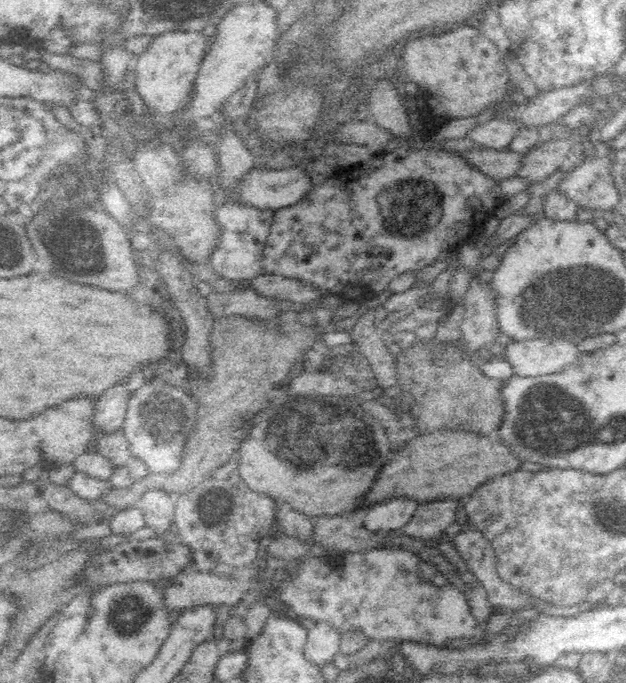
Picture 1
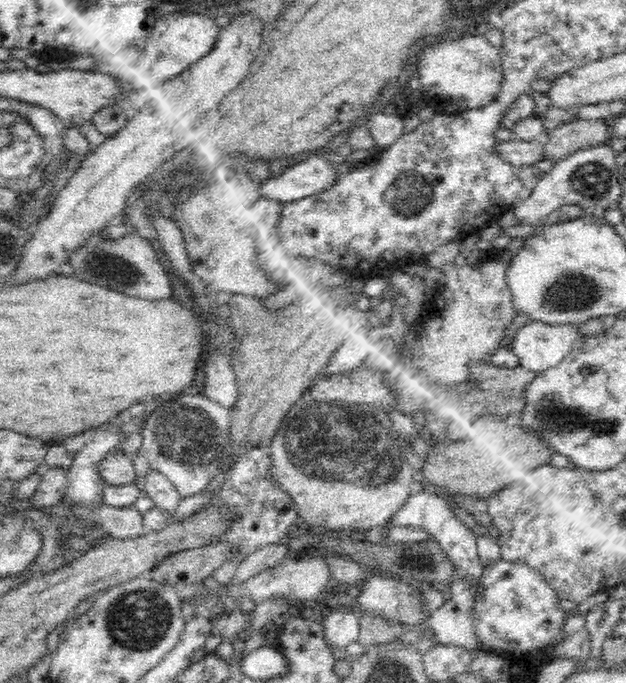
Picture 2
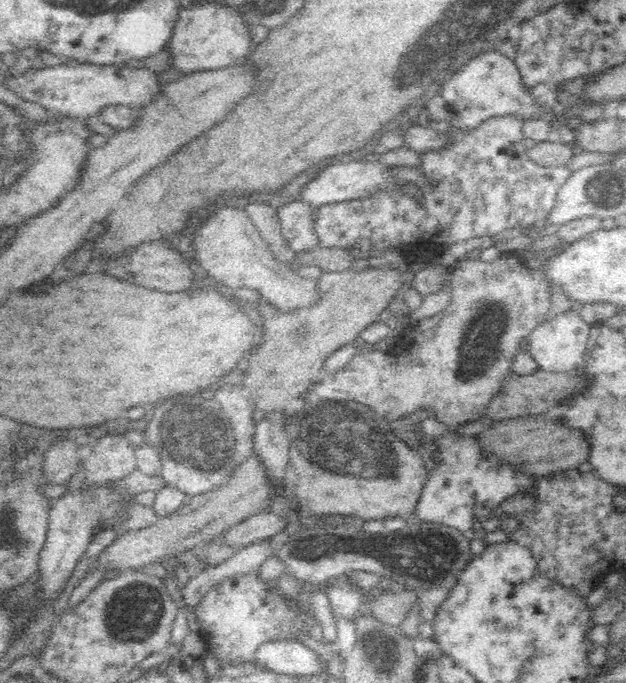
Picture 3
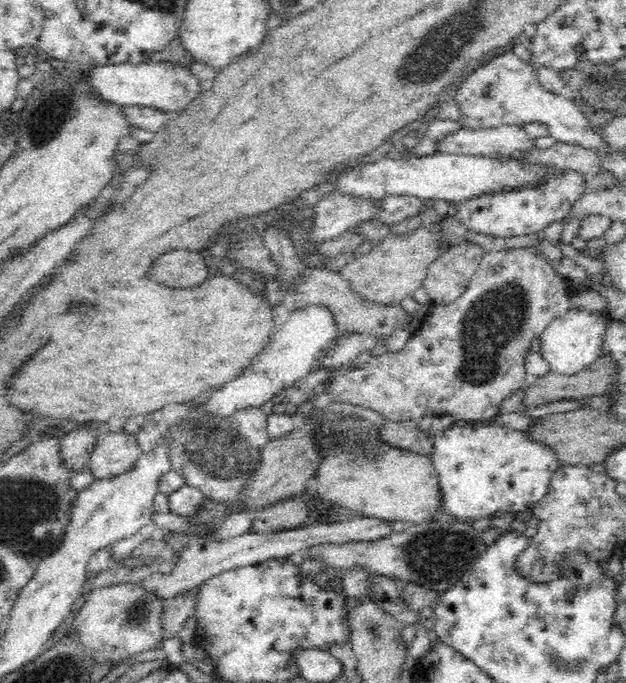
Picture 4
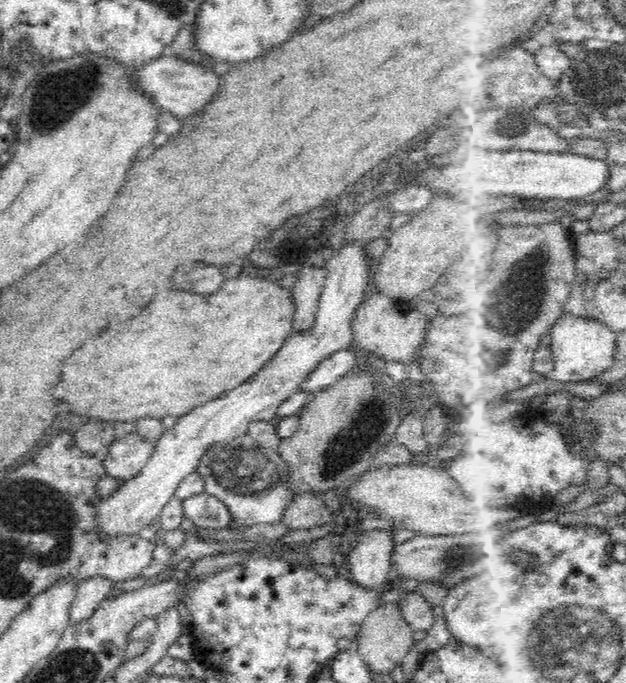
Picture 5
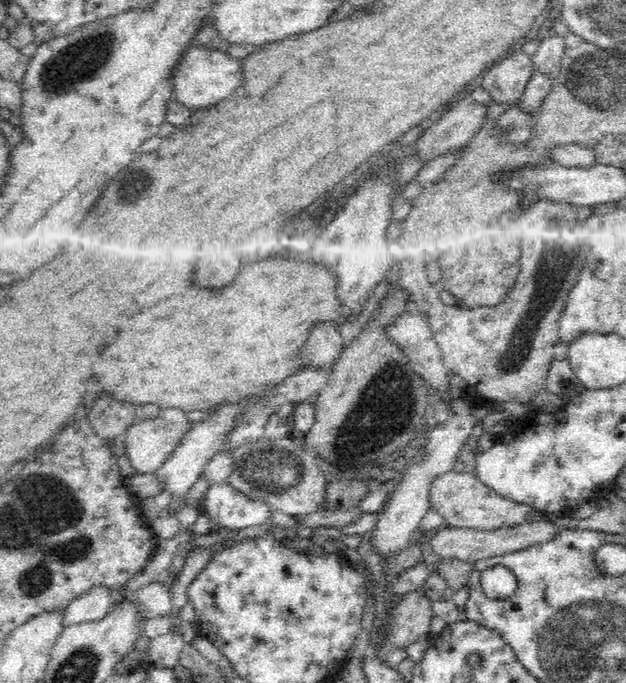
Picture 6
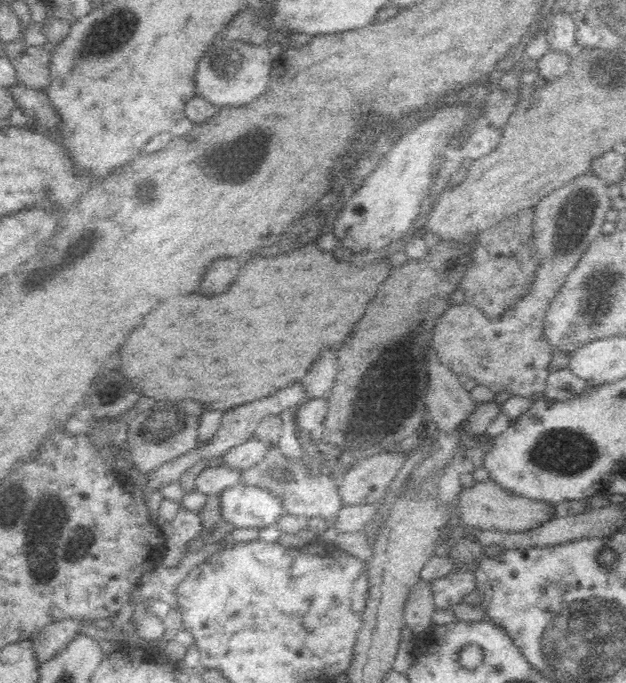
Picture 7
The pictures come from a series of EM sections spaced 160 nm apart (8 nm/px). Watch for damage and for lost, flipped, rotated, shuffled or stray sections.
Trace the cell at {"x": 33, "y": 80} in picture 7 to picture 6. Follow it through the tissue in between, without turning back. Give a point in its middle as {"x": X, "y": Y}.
{"x": 13, "y": 65}

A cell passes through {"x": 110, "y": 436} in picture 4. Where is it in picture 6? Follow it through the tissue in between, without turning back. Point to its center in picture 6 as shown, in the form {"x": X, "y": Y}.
{"x": 151, "y": 443}

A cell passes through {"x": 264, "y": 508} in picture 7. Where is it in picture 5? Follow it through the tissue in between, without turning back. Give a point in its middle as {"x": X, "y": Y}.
{"x": 206, "y": 510}

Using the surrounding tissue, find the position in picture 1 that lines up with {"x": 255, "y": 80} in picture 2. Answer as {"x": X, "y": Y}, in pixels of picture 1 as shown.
{"x": 262, "y": 87}

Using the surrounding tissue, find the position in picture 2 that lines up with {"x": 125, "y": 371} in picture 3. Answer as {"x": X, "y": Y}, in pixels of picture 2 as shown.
{"x": 132, "y": 378}

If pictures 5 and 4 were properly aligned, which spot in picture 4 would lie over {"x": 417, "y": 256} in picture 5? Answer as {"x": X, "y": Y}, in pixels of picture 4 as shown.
{"x": 416, "y": 249}

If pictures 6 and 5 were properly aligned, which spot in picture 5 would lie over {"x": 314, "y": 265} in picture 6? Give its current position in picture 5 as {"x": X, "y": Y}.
{"x": 308, "y": 274}

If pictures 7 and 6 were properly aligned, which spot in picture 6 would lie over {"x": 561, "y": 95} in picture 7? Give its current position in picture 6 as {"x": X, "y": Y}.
{"x": 554, "y": 95}

